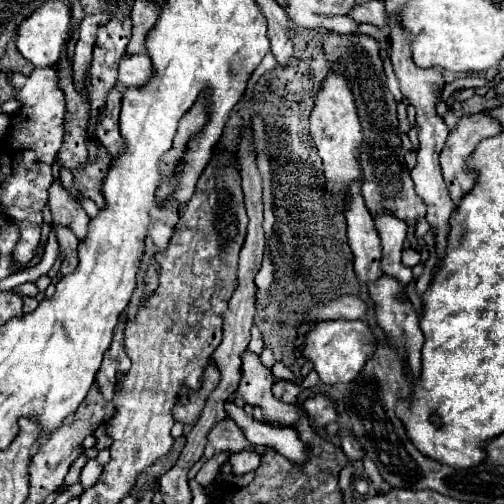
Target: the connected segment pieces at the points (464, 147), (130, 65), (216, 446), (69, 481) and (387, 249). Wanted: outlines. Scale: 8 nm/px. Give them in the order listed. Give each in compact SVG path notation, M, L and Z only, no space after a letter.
M476 114L476 116L464 116L456 130L450 132L448 140L446 140L446 146L440 154L440 164L442 164L442 174L446 178L446 184L448 184L448 190L450 190L450 198L454 204L460 204L460 200L474 188L476 184L476 172L472 172L472 168L468 168L468 162L470 162L470 156L472 152L476 150L476 146L488 138L488 136L496 136L498 132L502 130L500 122L490 118L490 116L484 116L484 114Z
M134 54L134 56L122 56L120 68L118 68L118 82L126 88L140 88L144 86L152 76L156 74L154 64L148 54Z
M232 418L218 422L208 434L208 446L206 446L204 456L189 470L188 479L193 479L203 464L210 460L212 456L222 454L222 452L236 454L236 452L242 452L242 450L254 450L256 454L262 454L262 452L266 452L266 446L256 446L256 444L252 446L252 442L246 440L244 432L238 428L238 424Z
M84 454L84 456L80 456L80 458L72 464L72 468L68 470L66 480L64 480L64 484L66 484L66 486L72 486L72 484L76 484L76 482L80 480L80 470L82 470L84 462L86 462L86 454Z
M380 216L380 220L374 218L374 222L382 242L382 270L396 278L402 286L408 286L412 282L412 270L400 262L408 226L402 220L396 220L396 216Z

